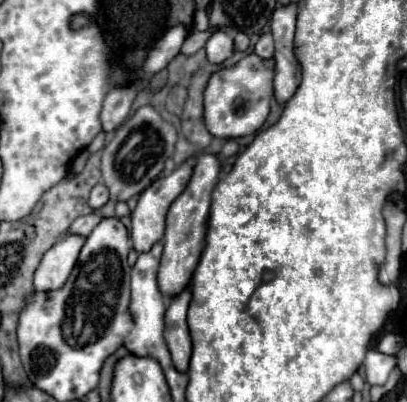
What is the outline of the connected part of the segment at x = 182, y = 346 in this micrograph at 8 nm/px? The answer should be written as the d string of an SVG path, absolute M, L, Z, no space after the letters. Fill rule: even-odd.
M184 288L180 294L172 296L168 302L166 310L166 330L164 330L164 340L170 348L174 366L180 372L188 370L190 364L190 352L192 352L192 342L190 342L190 332L186 324L186 312L190 304L190 288Z

